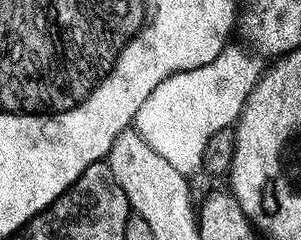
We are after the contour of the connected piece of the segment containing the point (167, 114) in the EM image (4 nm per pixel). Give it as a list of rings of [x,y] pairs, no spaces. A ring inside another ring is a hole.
[[[232,47],[223,48],[218,58],[206,62],[206,66],[167,76],[138,110],[135,131],[150,142],[174,170],[185,174],[201,171],[210,138],[231,129],[239,121],[248,96],[256,89],[262,68],[242,49]]]

